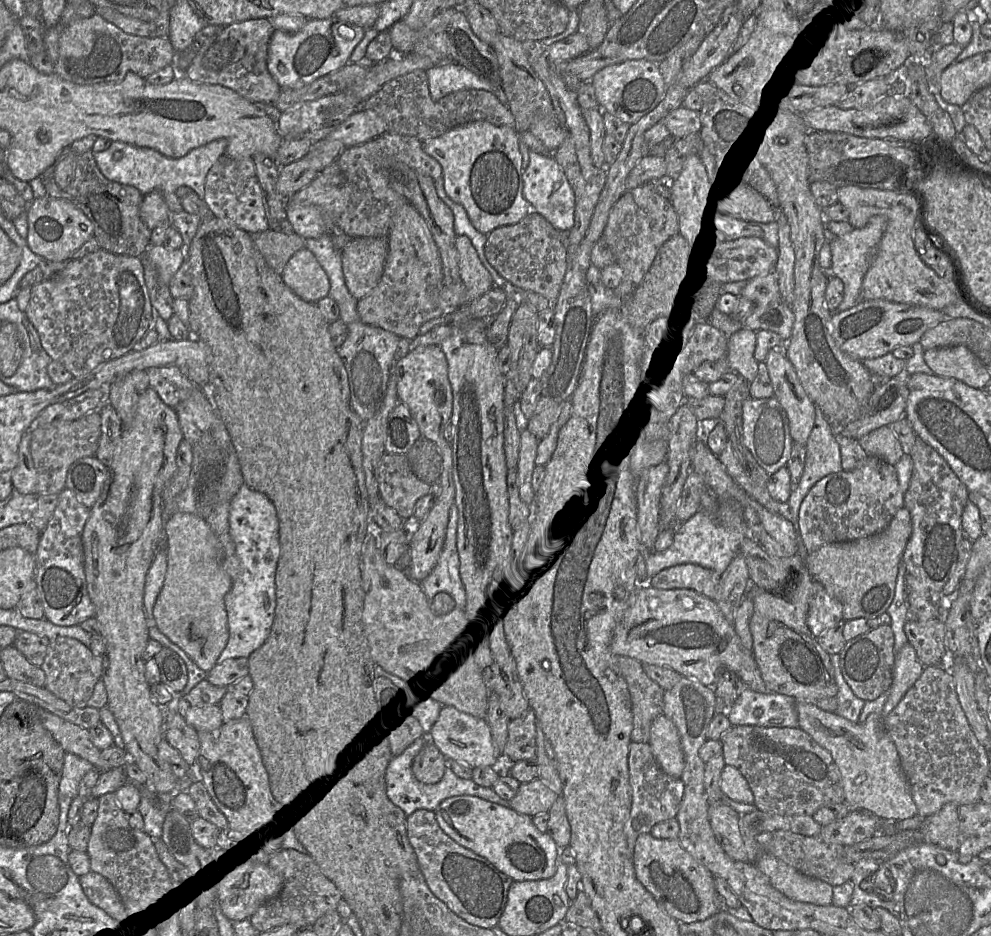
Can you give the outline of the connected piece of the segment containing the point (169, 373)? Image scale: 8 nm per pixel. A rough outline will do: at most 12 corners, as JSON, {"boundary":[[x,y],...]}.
{"boundary":[[174,366],[146,371],[150,387],[173,409],[196,387]]}

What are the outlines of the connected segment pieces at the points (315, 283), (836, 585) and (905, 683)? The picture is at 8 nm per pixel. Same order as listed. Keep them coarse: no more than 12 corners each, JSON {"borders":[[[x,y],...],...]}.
{"borders":[[[303,247],[287,262],[284,283],[301,299],[328,297],[330,283]],[[904,506],[881,532],[804,556],[843,619],[887,611],[912,533]],[[907,642],[895,654],[888,715],[921,676],[924,665]]]}

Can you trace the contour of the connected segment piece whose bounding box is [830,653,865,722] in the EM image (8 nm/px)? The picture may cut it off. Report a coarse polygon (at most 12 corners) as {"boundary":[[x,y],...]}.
{"boundary":[[830,654],[838,689],[834,713],[858,722],[865,701],[846,683],[839,654]]}

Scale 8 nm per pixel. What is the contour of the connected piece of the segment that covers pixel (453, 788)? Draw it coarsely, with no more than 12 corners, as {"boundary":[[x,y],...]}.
{"boundary":[[429,736],[416,738],[386,770],[389,800],[406,816],[472,795],[509,807],[492,787],[455,775],[425,784],[412,762]]}

